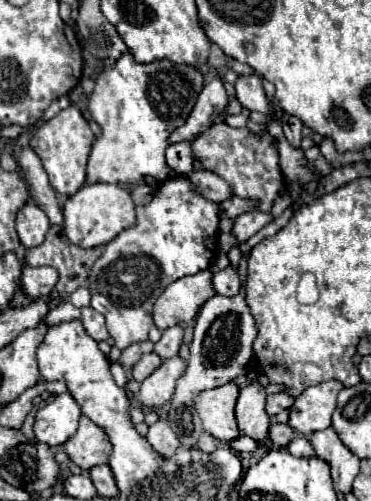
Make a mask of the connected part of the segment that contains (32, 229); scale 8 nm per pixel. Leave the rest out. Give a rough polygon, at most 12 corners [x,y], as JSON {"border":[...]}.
{"border":[[28,202],[16,218],[26,248],[40,246],[50,228],[48,216]]}

